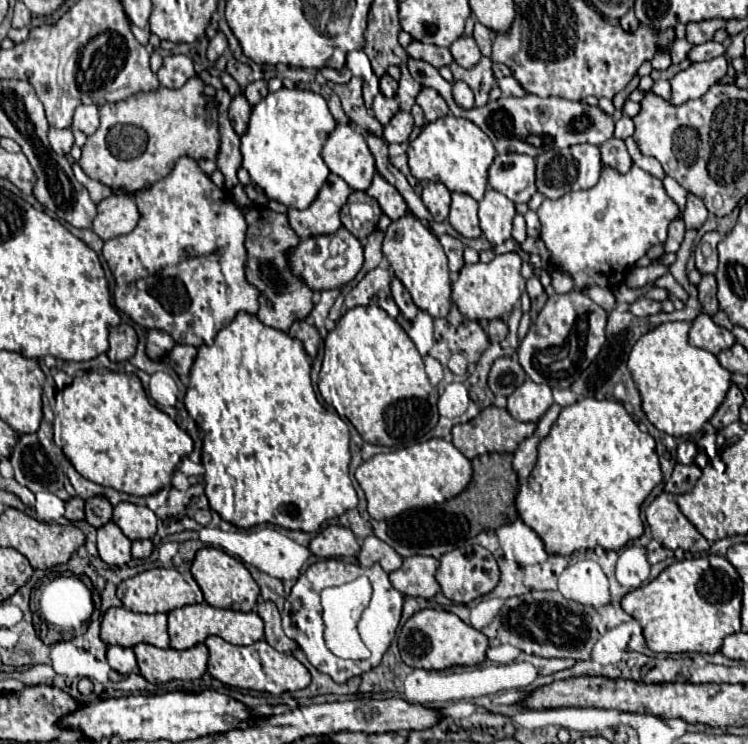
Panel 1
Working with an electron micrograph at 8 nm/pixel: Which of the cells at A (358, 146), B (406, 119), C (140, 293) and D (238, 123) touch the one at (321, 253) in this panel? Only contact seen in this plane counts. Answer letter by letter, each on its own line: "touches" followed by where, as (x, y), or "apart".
A: apart
B: apart
C: apart
D: apart

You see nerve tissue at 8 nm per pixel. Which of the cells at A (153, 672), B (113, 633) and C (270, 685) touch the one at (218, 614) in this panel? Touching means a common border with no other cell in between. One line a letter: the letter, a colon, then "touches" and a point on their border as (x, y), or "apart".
A: touches (187, 647)
B: touches (167, 630)
C: touches (231, 643)

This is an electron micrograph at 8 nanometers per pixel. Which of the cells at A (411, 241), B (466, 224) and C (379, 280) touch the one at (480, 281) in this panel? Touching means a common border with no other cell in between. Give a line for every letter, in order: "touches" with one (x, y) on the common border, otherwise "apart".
A: touches (451, 292)
B: apart
C: apart

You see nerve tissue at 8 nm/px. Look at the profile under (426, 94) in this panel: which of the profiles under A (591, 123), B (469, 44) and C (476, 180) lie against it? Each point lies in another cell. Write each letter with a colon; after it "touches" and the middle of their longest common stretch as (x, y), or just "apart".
A: touches (440, 93)
B: apart
C: touches (438, 118)

